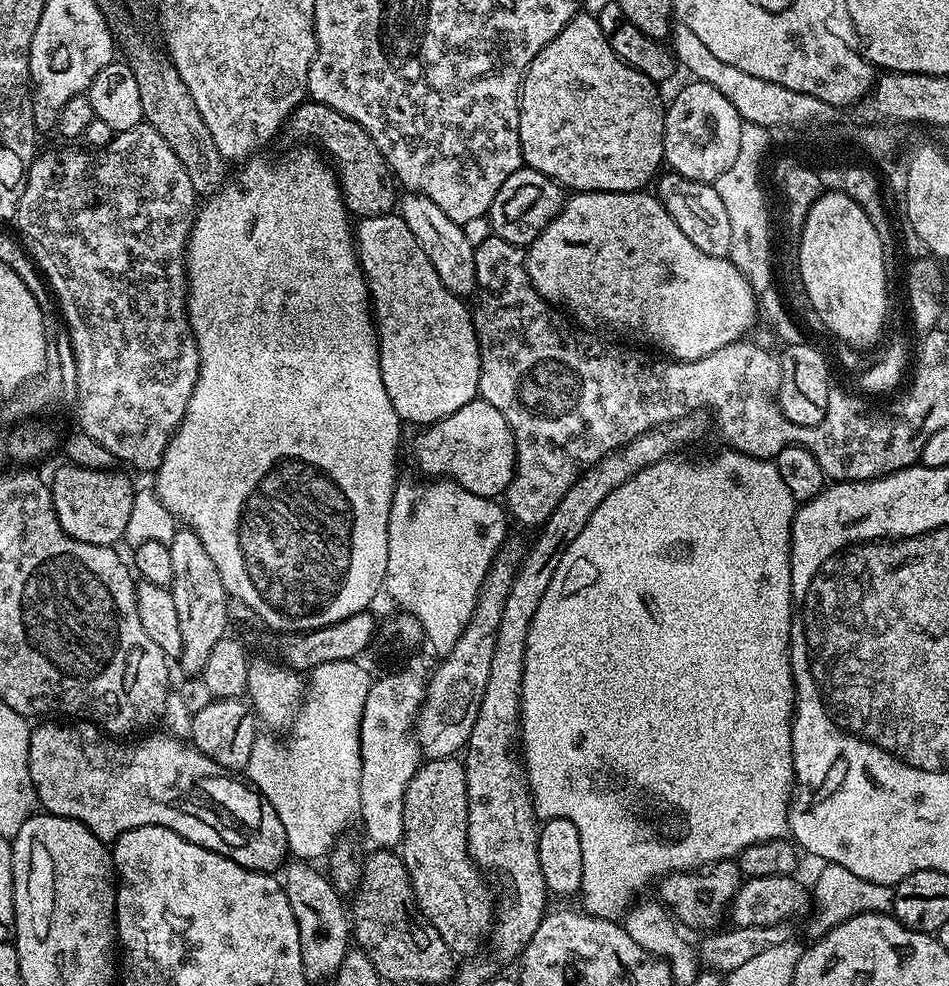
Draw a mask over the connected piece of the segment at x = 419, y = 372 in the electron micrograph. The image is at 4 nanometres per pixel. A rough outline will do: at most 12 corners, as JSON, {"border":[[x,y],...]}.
{"border":[[399,214],[363,217],[382,384],[401,421],[477,399],[469,305]]}

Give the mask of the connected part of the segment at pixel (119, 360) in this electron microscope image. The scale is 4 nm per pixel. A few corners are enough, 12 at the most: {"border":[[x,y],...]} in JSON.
{"border":[[158,130],[37,155],[15,231],[79,431],[160,467],[198,195]]}

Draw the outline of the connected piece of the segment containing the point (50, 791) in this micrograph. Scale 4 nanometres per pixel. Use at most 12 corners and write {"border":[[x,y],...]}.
{"border":[[28,733],[39,807],[275,873],[286,826],[188,740]]}

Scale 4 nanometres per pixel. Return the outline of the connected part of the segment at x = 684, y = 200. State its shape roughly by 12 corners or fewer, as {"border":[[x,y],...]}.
{"border":[[668,170],[654,192],[682,234],[729,255],[730,218],[715,183]]}

